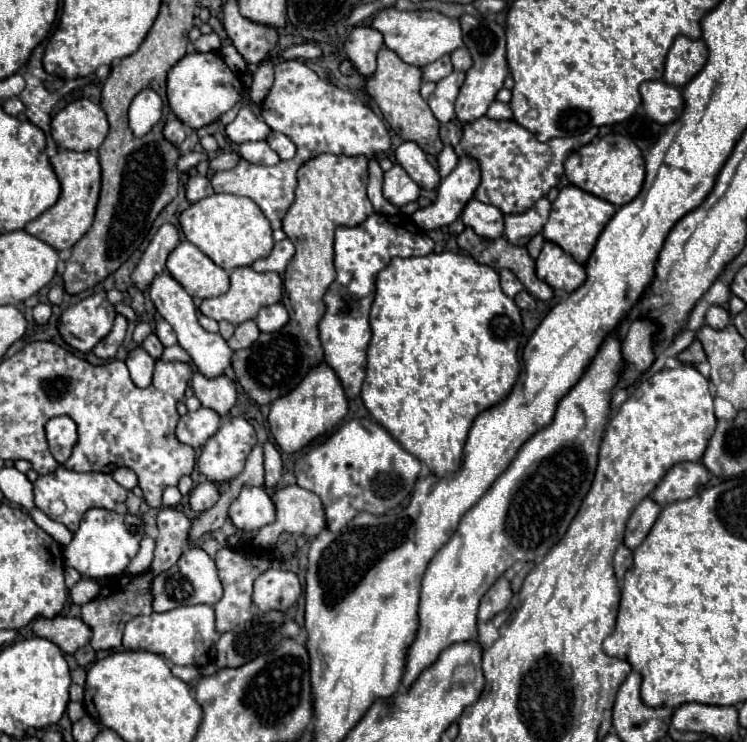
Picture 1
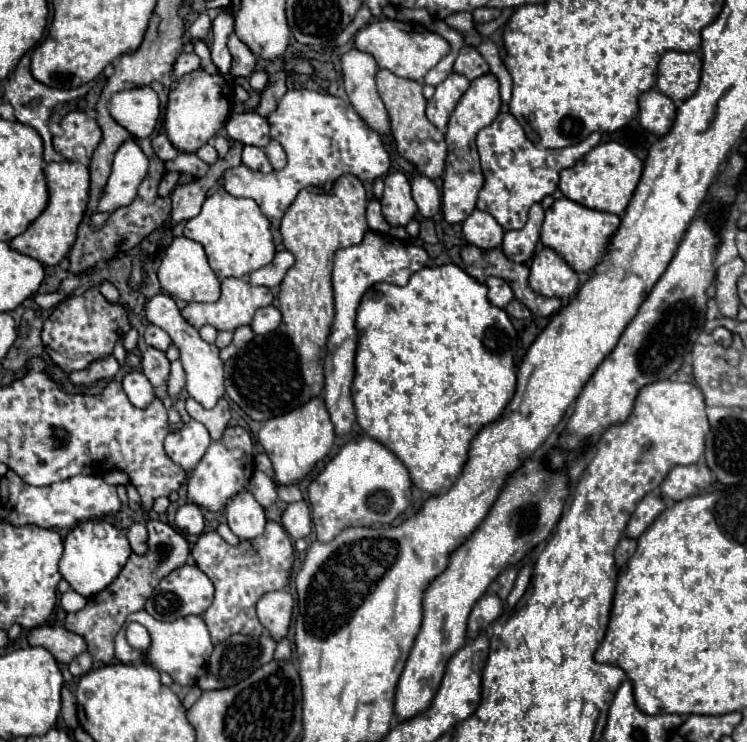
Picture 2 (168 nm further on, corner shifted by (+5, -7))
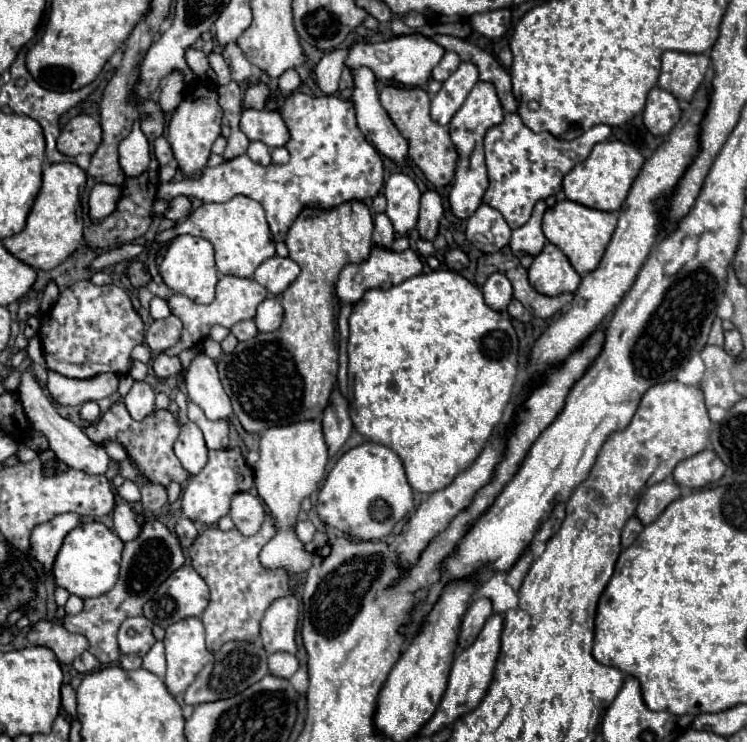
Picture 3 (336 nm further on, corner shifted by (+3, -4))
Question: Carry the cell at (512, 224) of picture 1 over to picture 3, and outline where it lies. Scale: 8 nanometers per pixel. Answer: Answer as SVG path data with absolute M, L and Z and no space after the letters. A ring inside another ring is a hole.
M538 201L536 207L534 207L534 211L532 211L532 217L528 219L528 223L512 231L510 247L512 247L512 253L516 257L522 257L522 255L536 257L542 251L542 247L546 243L546 237L542 233L544 211L546 211L546 203Z

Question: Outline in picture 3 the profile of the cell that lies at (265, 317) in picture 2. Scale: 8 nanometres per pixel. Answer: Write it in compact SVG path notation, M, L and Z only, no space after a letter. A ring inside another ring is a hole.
M264 299L258 305L254 323L256 323L258 331L276 331L280 327L282 319L284 319L284 309L282 309L280 301L278 299Z

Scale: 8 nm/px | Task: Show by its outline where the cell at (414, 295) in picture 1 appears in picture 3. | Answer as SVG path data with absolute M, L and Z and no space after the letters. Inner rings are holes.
M452 269L430 271L430 273L410 277L404 283L390 287L390 289L368 289L362 295L362 299L358 303L354 303L352 315L350 315L350 369L348 371L352 377L352 401L350 401L352 423L354 423L356 431L362 433L364 437L368 437L370 441L382 443L398 453L398 457L404 463L406 477L408 477L408 483L412 485L412 489L416 489L420 493L440 491L440 489L448 487L458 473L462 473L476 461L480 451L490 441L494 429L500 425L502 415L514 397L514 383L516 383L516 371L518 371L516 357L518 357L518 337L516 337L516 331L514 331L510 319L506 315L490 309L484 303L482 291L474 283L470 283L464 275L460 275L458 271L452 271Z

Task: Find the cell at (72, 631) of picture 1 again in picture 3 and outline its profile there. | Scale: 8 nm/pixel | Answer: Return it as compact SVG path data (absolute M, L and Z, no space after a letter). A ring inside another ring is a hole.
M38 621L28 633L28 641L32 645L52 649L60 663L72 663L82 651L88 649L88 639L84 635L70 633L64 625L52 621Z

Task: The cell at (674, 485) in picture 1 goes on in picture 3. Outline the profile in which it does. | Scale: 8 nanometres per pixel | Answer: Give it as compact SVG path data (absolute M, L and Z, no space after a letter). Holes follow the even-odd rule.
M706 449L690 459L680 461L672 473L672 479L680 487L702 489L702 487L718 481L722 477L724 469L726 469L726 465L718 459L718 455L714 455L714 451L710 451L710 449Z

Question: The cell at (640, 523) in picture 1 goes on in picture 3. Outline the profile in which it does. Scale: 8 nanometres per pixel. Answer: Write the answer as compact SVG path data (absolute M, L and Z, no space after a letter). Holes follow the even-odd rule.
M660 481L648 487L638 501L636 519L640 519L642 525L650 525L678 497L680 497L680 487L672 481Z

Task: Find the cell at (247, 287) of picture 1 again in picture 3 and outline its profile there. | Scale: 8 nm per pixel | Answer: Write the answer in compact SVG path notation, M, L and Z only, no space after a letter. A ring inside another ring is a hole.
M224 275L218 281L218 285L216 285L216 299L212 303L208 303L208 305L198 305L198 303L194 303L192 299L188 299L184 295L172 295L168 299L170 311L172 311L172 315L176 315L184 323L184 329L182 329L182 335L180 335L178 343L174 347L170 347L166 353L168 355L178 355L180 351L194 347L196 343L200 343L200 339L208 337L208 331L212 329L212 325L222 325L222 327L232 329L236 323L240 323L244 319L254 319L256 307L266 297L268 297L266 287L262 287L254 279L242 279L242 277L234 277L234 275Z

